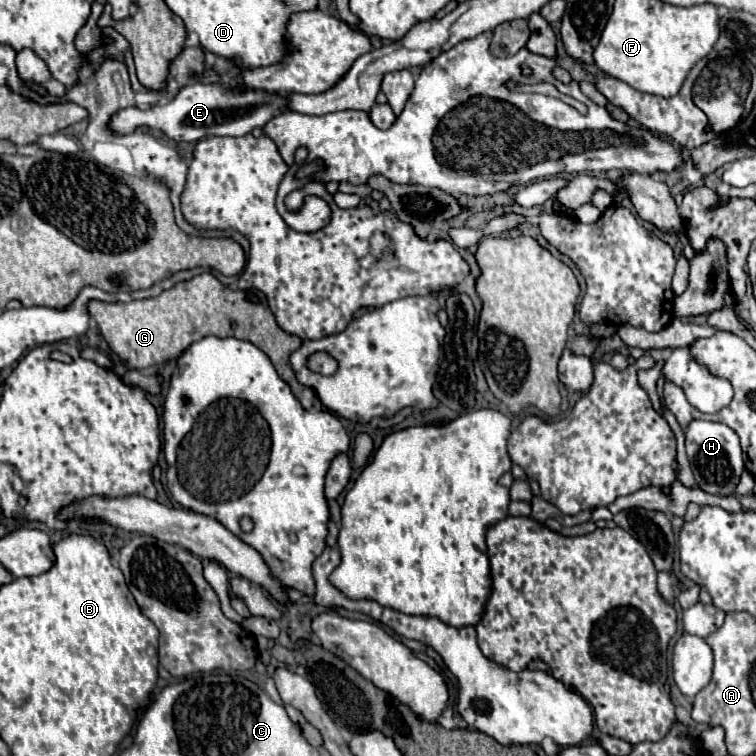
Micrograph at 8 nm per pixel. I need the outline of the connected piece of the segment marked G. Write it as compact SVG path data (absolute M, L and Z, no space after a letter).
M205 272L187 282L179 282L171 290L161 292L157 298L133 300L129 304L107 304L93 300L89 302L89 314L97 320L101 336L105 338L109 348L133 370L145 370L177 358L189 344L205 336L233 336L249 340L271 358L277 374L291 386L291 392L301 402L301 406L305 410L311 410L313 406L313 390L299 384L289 366L289 356L301 346L301 340L277 326L263 292L253 292L251 300L249 292L231 292L213 274Z

